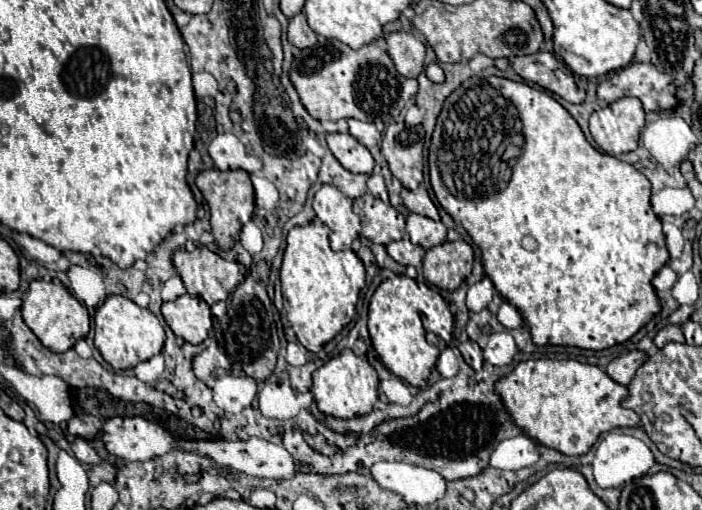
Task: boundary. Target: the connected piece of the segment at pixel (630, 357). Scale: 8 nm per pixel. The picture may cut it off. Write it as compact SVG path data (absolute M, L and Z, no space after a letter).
M631 351L631 353L623 355L623 357L613 359L613 361L607 365L607 375L609 375L613 381L617 381L617 383L627 385L627 383L633 379L635 371L641 367L641 363L643 363L645 359L647 359L647 355L645 355L643 351Z

